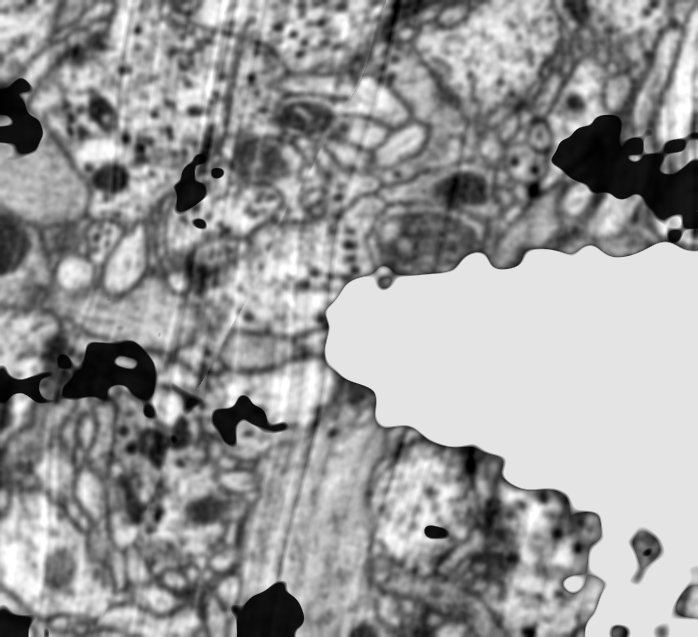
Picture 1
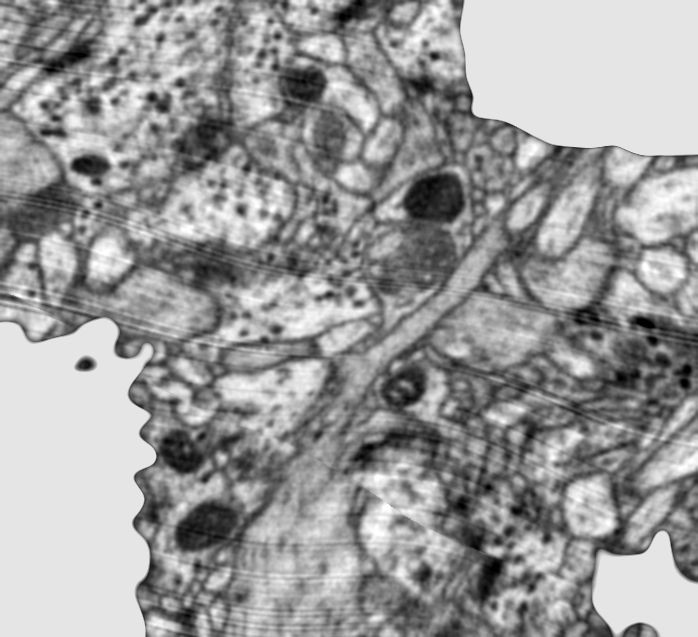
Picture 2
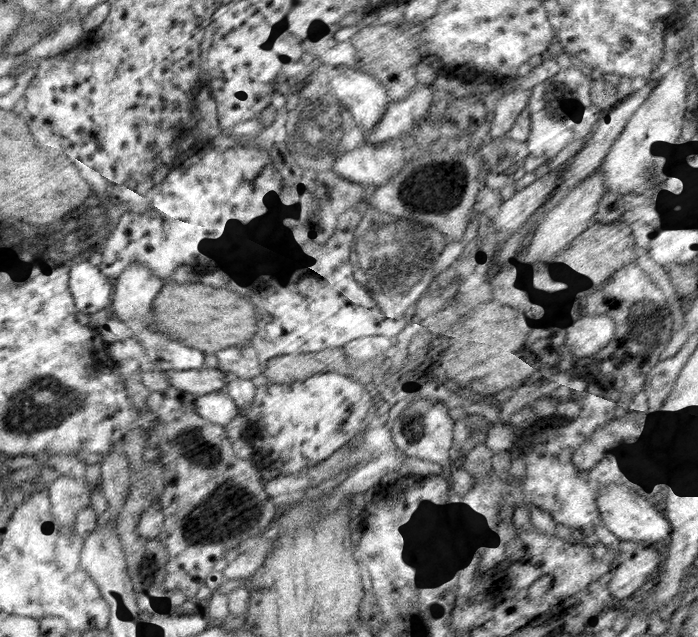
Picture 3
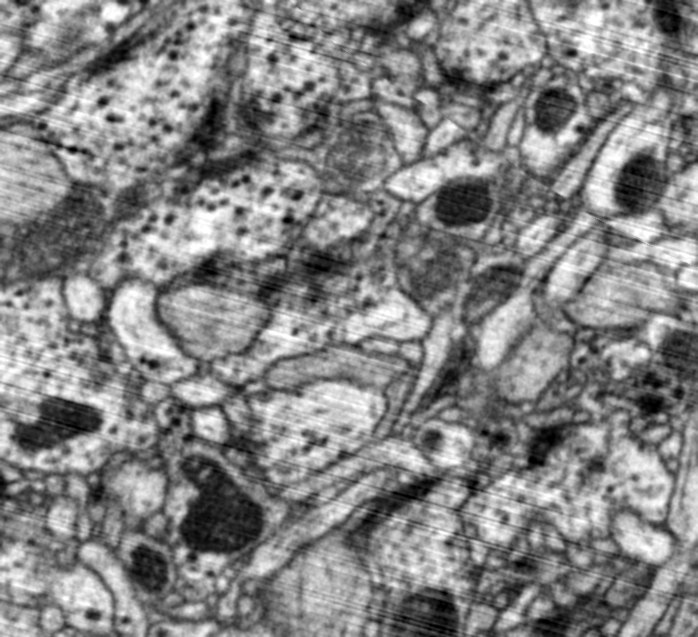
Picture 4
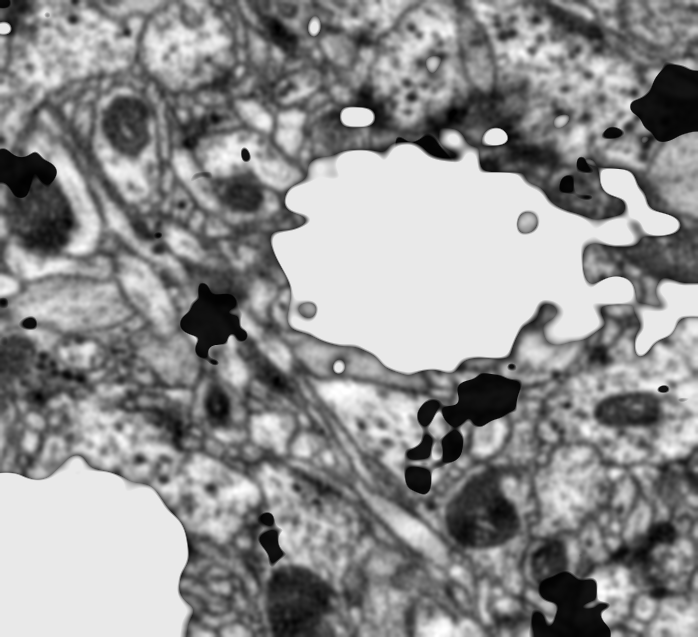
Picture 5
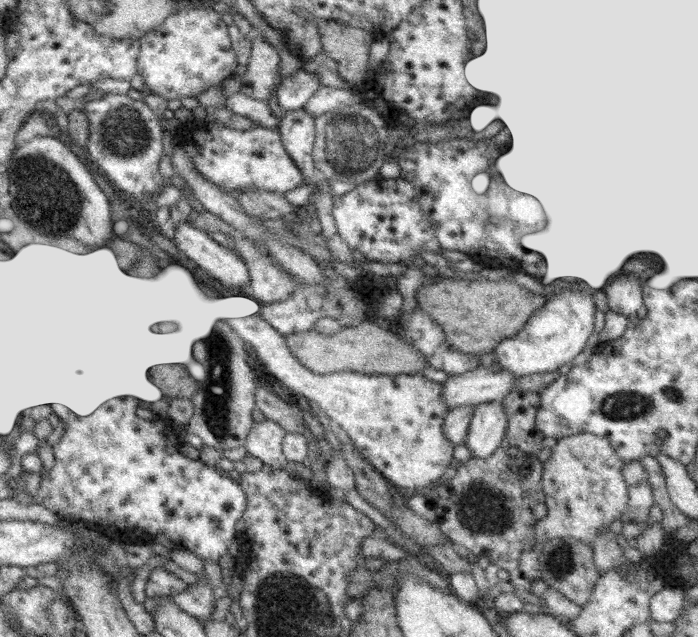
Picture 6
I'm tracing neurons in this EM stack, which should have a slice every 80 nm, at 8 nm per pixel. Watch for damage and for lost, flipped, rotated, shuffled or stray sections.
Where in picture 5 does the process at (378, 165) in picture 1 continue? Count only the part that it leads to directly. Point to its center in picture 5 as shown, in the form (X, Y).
(253, 114)

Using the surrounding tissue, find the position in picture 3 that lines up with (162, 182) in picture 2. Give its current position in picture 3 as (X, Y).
(155, 184)

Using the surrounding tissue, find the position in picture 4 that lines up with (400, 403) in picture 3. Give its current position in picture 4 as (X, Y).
(418, 412)

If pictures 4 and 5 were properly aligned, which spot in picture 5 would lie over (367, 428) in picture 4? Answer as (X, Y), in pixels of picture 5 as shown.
(347, 422)

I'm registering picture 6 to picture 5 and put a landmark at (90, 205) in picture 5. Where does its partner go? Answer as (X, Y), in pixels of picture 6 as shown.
(93, 187)

